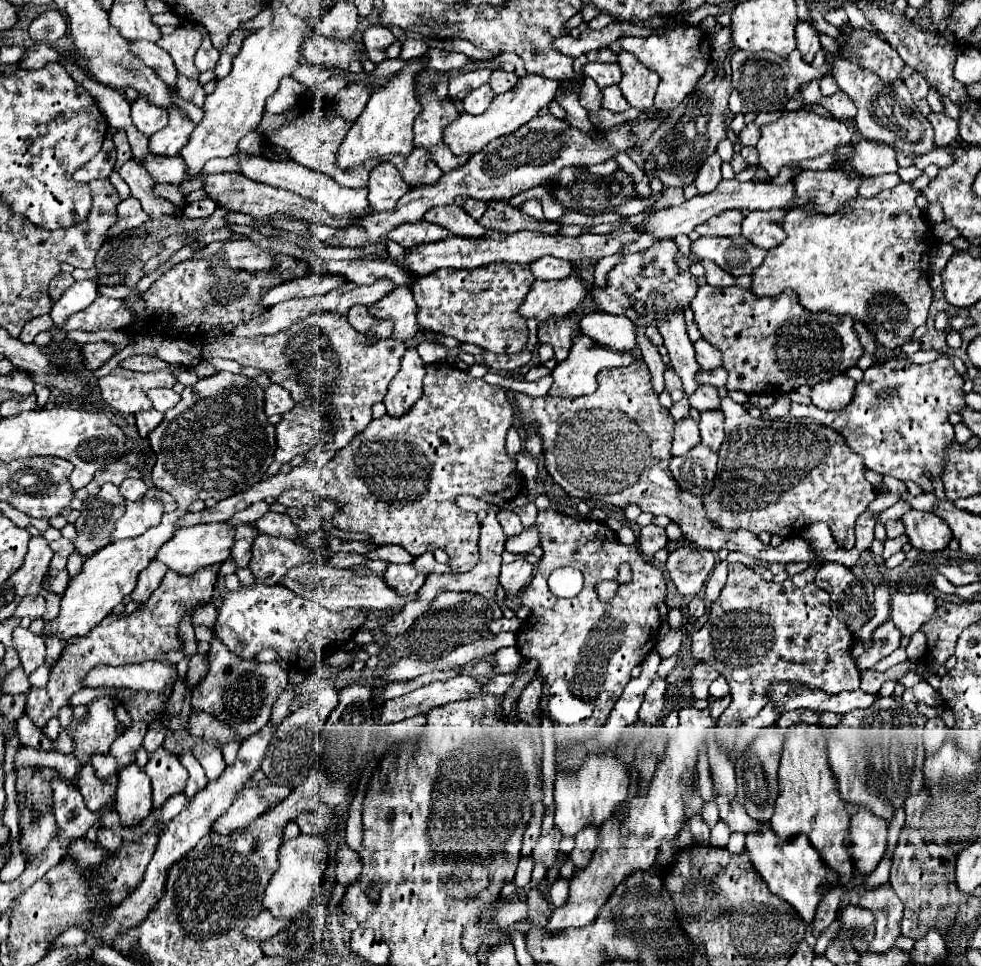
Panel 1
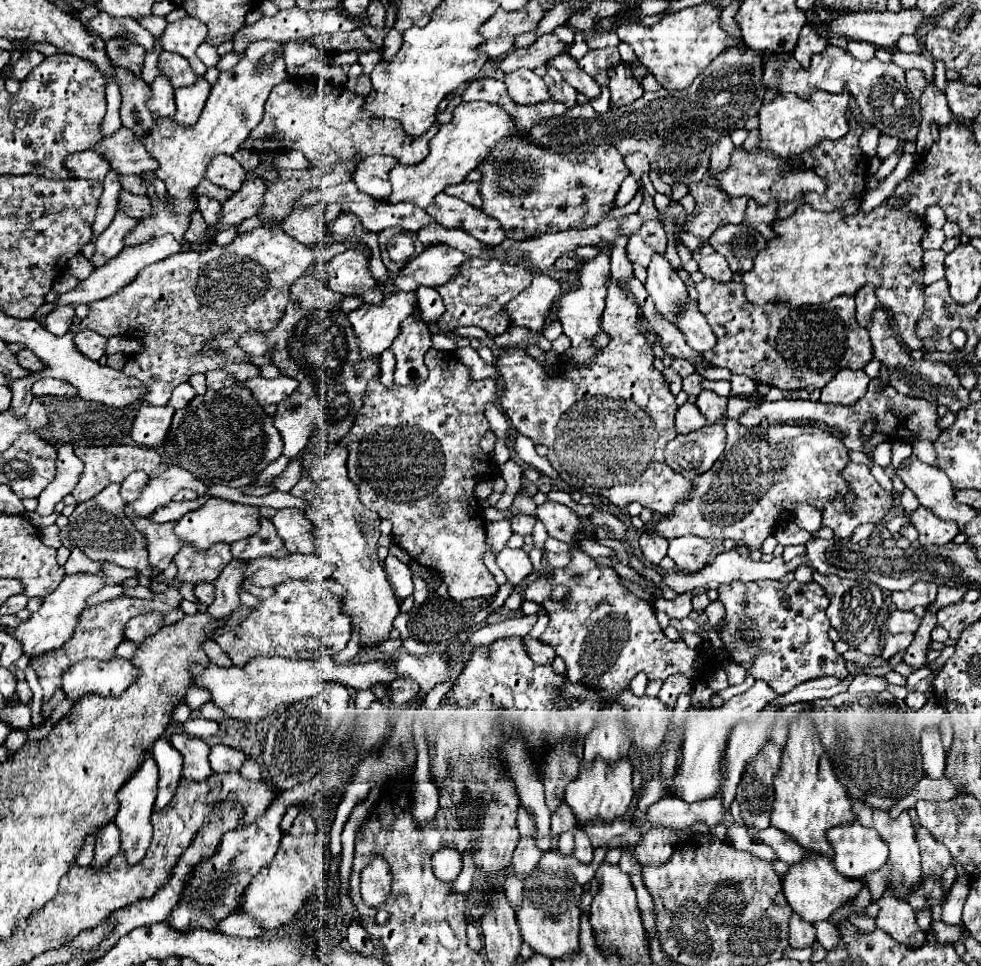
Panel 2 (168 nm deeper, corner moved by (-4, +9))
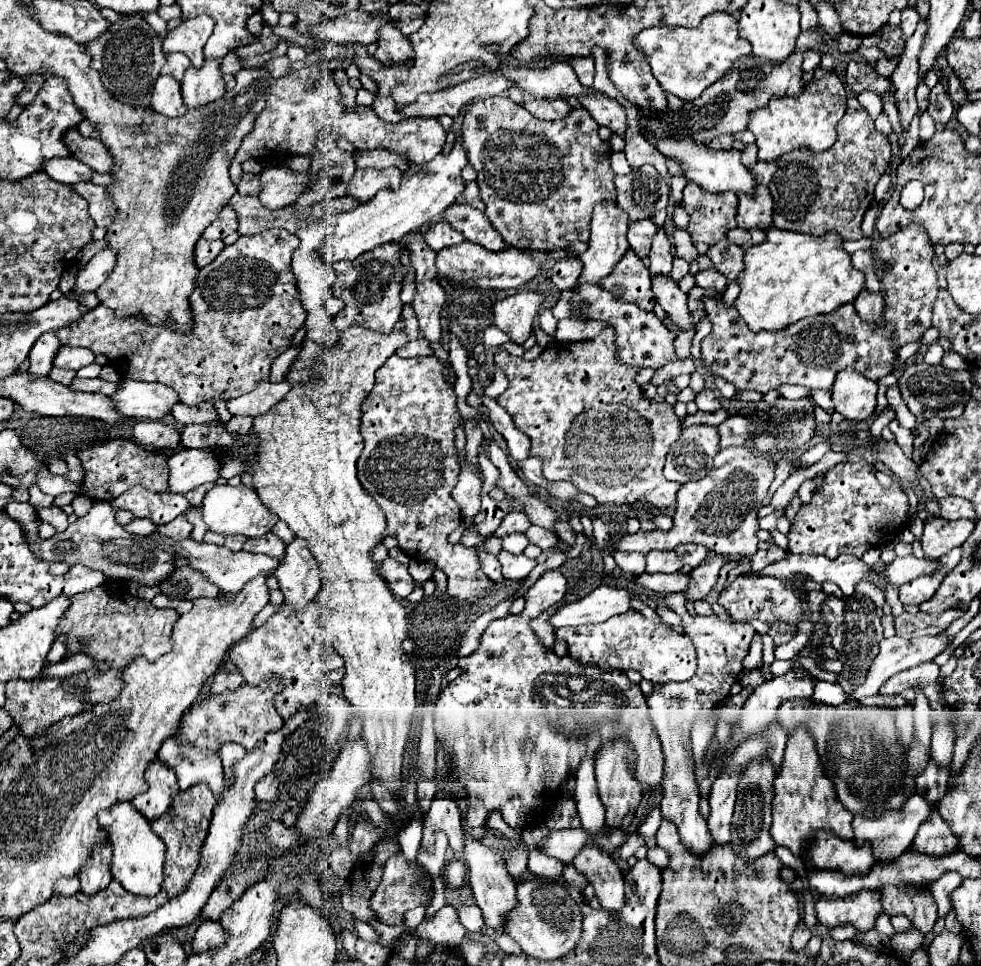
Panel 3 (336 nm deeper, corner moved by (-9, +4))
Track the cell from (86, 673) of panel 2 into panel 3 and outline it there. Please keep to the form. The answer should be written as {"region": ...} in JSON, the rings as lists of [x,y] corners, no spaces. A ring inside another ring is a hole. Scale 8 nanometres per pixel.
{"region":[[[12,679],[6,683],[6,703],[4,709],[10,713],[14,725],[20,729],[22,735],[34,735],[64,717],[78,715],[84,709],[84,701],[80,695],[68,695],[62,689],[62,679],[42,679],[42,681],[24,681]]]}

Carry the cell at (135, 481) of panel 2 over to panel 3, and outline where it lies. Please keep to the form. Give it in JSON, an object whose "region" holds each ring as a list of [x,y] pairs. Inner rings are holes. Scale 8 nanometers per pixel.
{"region":[[[134,485],[114,501],[110,501],[116,509],[126,509],[134,517],[146,517],[156,525],[166,525],[172,521],[176,515],[186,511],[190,505],[184,495],[172,495],[172,493],[162,493],[156,495],[142,485]]]}

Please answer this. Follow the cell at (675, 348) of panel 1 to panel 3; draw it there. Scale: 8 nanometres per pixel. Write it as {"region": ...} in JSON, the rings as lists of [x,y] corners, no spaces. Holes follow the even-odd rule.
{"region":[[[664,229],[656,233],[656,239],[652,239],[652,249],[648,253],[650,257],[650,271],[652,273],[664,273],[670,275],[672,269],[672,239]]]}

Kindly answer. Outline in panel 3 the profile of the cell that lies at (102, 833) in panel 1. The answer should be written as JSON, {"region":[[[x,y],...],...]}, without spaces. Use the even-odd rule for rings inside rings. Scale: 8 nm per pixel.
{"region":[[[108,843],[92,851],[92,859],[84,863],[84,867],[80,867],[80,871],[76,873],[76,877],[80,879],[80,891],[84,891],[86,895],[96,895],[104,887],[108,887],[108,883],[112,881],[108,869],[110,859],[112,859],[112,847]]]}

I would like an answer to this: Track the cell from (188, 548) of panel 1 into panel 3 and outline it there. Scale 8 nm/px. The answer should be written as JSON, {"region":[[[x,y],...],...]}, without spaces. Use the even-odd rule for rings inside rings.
{"region":[[[216,485],[212,487],[202,501],[202,515],[204,515],[204,523],[214,531],[214,533],[222,533],[222,535],[244,535],[244,537],[264,537],[274,523],[278,521],[276,515],[272,515],[272,511],[268,511],[268,507],[264,507],[264,503],[260,503],[258,493],[252,487],[246,485]]]}

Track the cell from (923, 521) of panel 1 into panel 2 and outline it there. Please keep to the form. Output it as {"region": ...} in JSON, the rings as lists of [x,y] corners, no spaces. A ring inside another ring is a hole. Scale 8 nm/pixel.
{"region":[[[919,506],[913,514],[911,514],[911,524],[917,528],[919,532],[919,542],[923,546],[929,544],[947,544],[955,538],[955,534],[959,532],[959,528],[955,526],[955,522],[947,522],[941,520],[937,516],[933,516],[927,508]]]}

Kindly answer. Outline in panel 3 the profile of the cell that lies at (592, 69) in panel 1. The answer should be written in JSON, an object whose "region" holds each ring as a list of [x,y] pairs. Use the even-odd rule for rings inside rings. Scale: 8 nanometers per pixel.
{"region":[[[574,57],[568,63],[574,67],[580,83],[586,85],[586,87],[592,87],[592,81],[594,81],[594,59],[592,57]]]}

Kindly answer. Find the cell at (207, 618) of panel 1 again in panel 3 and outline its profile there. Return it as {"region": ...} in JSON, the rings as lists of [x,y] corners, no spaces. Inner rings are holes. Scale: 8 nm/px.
{"region":[[[184,565],[184,567],[176,567],[172,575],[168,575],[160,585],[160,591],[168,597],[168,599],[196,599],[196,597],[216,597],[220,593],[220,589],[212,583],[208,583],[198,571],[194,571],[192,567]]]}

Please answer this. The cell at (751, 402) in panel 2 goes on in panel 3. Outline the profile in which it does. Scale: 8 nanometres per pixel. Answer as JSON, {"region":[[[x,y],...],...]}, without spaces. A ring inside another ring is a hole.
{"region":[[[696,425],[682,429],[682,435],[676,443],[672,443],[664,477],[668,481],[676,481],[680,485],[688,481],[698,481],[708,475],[712,469],[712,459],[720,451],[720,437],[716,427]]]}

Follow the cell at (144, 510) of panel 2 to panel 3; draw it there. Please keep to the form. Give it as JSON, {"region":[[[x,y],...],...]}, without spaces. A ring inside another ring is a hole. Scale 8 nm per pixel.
{"region":[[[182,449],[168,459],[170,469],[170,493],[186,493],[204,483],[212,483],[220,477],[220,459],[216,461],[216,449]]]}

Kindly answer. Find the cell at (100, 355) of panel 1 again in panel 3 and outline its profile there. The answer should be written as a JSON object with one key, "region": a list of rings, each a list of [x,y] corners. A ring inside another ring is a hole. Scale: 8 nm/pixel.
{"region":[[[66,345],[66,347],[62,347],[56,353],[56,363],[52,363],[52,365],[58,367],[58,369],[78,371],[80,367],[94,363],[94,359],[96,359],[96,355],[90,349],[84,349],[84,347],[68,347]]]}

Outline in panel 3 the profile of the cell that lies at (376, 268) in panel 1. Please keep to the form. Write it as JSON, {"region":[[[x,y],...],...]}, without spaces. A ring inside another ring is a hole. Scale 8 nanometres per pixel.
{"region":[[[268,229],[268,231],[262,231],[262,233],[258,233],[258,235],[250,235],[250,237],[244,235],[244,237],[240,237],[234,245],[224,247],[216,261],[212,261],[210,265],[206,265],[206,267],[202,267],[202,269],[198,271],[196,289],[194,289],[194,293],[192,293],[192,297],[190,297],[190,307],[192,307],[192,315],[194,315],[194,331],[188,333],[188,335],[178,333],[172,325],[170,325],[170,327],[164,327],[164,325],[152,327],[152,325],[144,323],[144,321],[138,319],[138,317],[116,319],[116,317],[114,317],[114,311],[110,311],[110,309],[104,307],[104,305],[98,305],[98,307],[94,307],[92,311],[88,311],[86,315],[82,315],[82,319],[80,319],[78,323],[62,327],[62,329],[60,329],[60,341],[62,341],[62,345],[70,345],[70,347],[86,347],[86,349],[90,349],[94,355],[104,355],[104,357],[108,357],[108,361],[112,361],[112,363],[120,363],[120,361],[124,361],[125,359],[127,363],[127,371],[124,371],[125,378],[142,382],[164,383],[164,385],[172,387],[172,389],[180,395],[180,401],[182,401],[184,405],[188,405],[188,407],[196,407],[196,403],[200,403],[200,401],[218,401],[218,399],[228,401],[228,399],[232,399],[232,397],[238,397],[238,395],[242,395],[242,393],[252,391],[252,387],[256,387],[256,383],[266,381],[268,375],[270,375],[270,365],[272,365],[272,361],[274,361],[280,353],[284,353],[286,349],[290,349],[292,337],[294,337],[296,331],[304,325],[306,311],[304,311],[304,307],[302,307],[302,303],[300,303],[300,297],[294,297],[294,273],[292,273],[292,267],[290,267],[290,257],[292,257],[292,253],[294,253],[294,235],[290,235],[290,233],[284,231],[284,229]]]}

